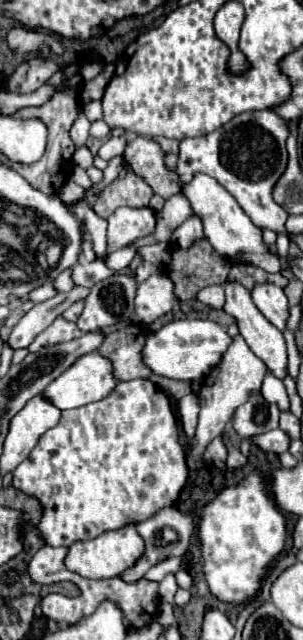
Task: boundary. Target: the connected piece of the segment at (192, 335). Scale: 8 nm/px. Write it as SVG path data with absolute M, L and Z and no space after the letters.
M177 320L159 328L147 338L143 360L159 376L175 380L205 380L213 368L221 362L231 344L231 336L223 326L211 320Z

